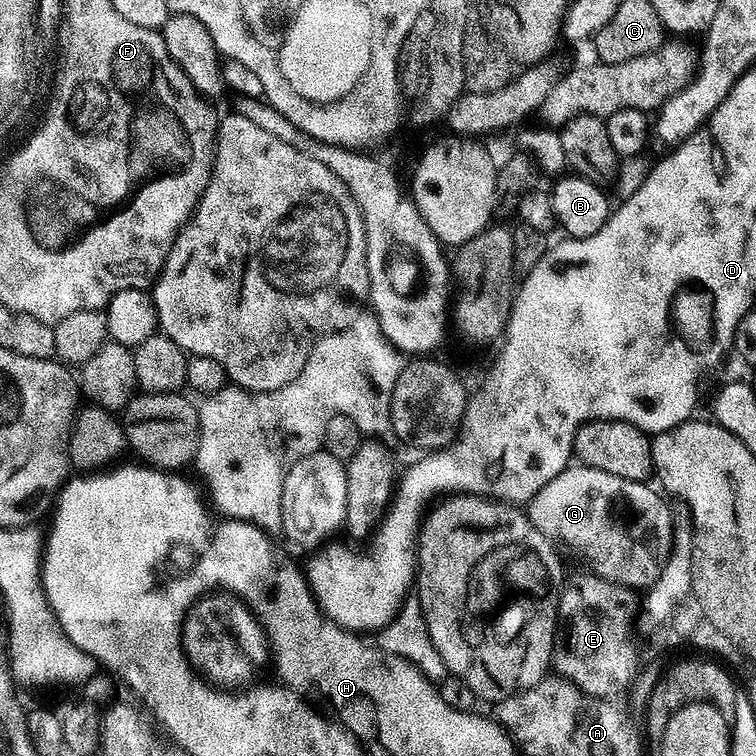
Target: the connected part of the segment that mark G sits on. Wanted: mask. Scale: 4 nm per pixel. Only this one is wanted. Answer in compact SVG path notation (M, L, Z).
M569 466L565 468L562 474L558 474L558 478L550 478L550 482L546 482L546 486L542 486L542 490L538 490L538 494L534 494L534 498L529 500L526 505L526 515L528 521L532 523L543 536L548 537L548 539L553 542L559 542L559 540L561 540L574 555L581 556L581 558L592 567L589 569L591 569L595 575L600 576L603 580L620 584L623 588L646 590L651 584L658 582L658 574L662 574L662 566L666 562L666 558L672 549L672 508L669 507L669 505L664 505L665 497L661 495L655 487L652 489L650 485L651 483L642 480L618 478L618 474L606 474L606 470L594 470L593 468L583 466L577 466L577 468L575 468L575 466Z

